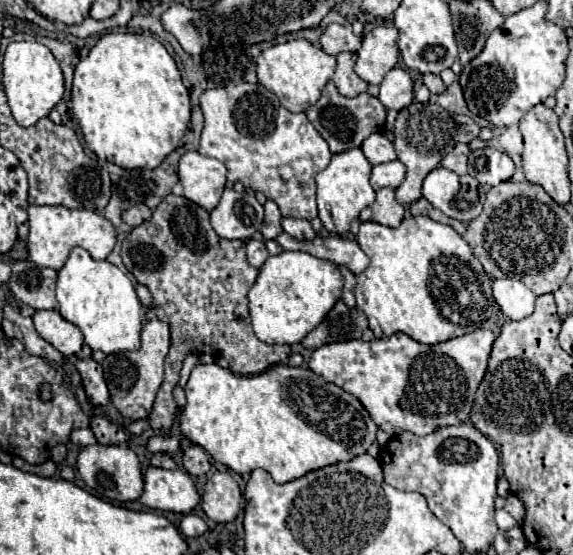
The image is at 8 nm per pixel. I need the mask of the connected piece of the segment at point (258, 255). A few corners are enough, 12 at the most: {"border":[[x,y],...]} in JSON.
{"border":[[246,241],[246,255],[252,267],[260,269],[268,259],[264,241]]}

